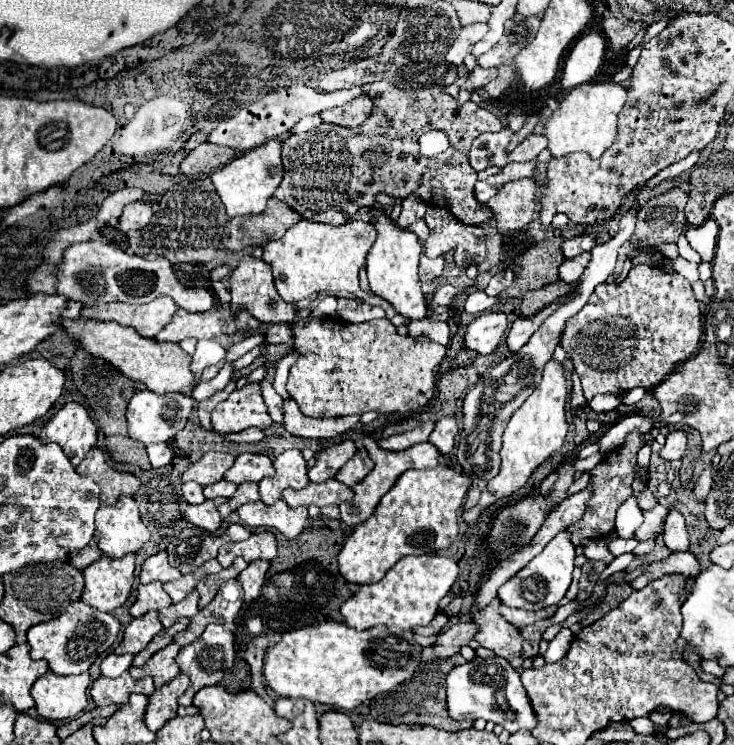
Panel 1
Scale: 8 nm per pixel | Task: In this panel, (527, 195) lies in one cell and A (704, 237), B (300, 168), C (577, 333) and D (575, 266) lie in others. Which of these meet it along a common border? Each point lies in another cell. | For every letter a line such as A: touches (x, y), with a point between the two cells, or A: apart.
A: apart
B: touches (490, 209)
C: apart
D: apart

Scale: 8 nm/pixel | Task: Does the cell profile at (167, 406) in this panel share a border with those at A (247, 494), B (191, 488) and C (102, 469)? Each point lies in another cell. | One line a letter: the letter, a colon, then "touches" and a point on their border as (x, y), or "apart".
A: apart
B: apart
C: apart

